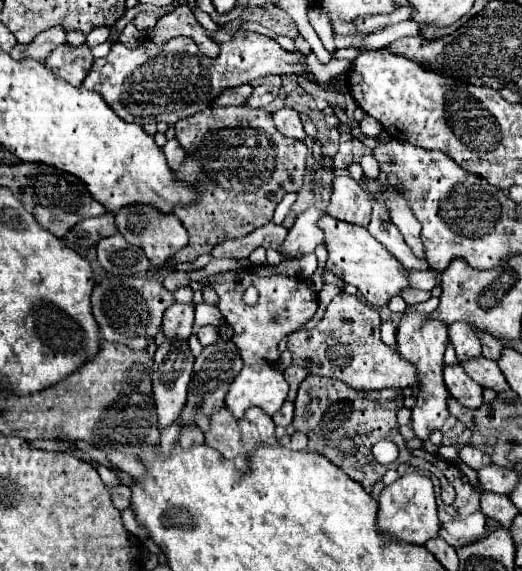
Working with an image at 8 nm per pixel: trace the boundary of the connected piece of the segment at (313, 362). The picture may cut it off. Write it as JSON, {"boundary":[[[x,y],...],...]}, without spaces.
{"boundary":[[[339,292],[315,328],[289,334],[287,348],[293,354],[293,364],[303,366],[309,374],[337,378],[355,390],[415,386],[419,382],[417,368],[381,340],[379,326],[381,318],[377,308],[363,302],[355,294]]]}

